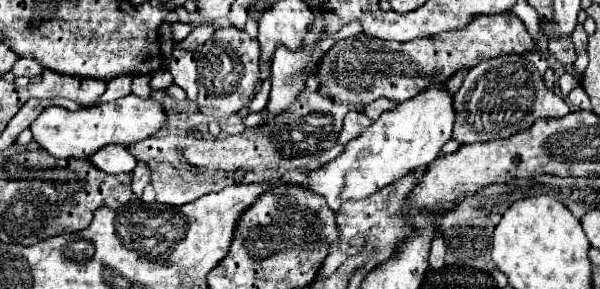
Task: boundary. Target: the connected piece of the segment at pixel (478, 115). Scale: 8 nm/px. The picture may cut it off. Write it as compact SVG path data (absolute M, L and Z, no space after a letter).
M518 54L498 56L470 68L460 90L454 94L454 134L462 144L508 138L530 128L538 118L562 118L570 112L564 98L546 90L542 74L532 62Z

